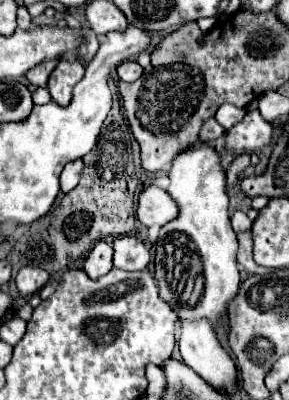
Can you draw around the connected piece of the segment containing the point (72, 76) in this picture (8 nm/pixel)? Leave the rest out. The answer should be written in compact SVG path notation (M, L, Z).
M62 59L50 73L48 91L58 105L68 105L72 99L72 87L84 77L84 65L80 61Z

